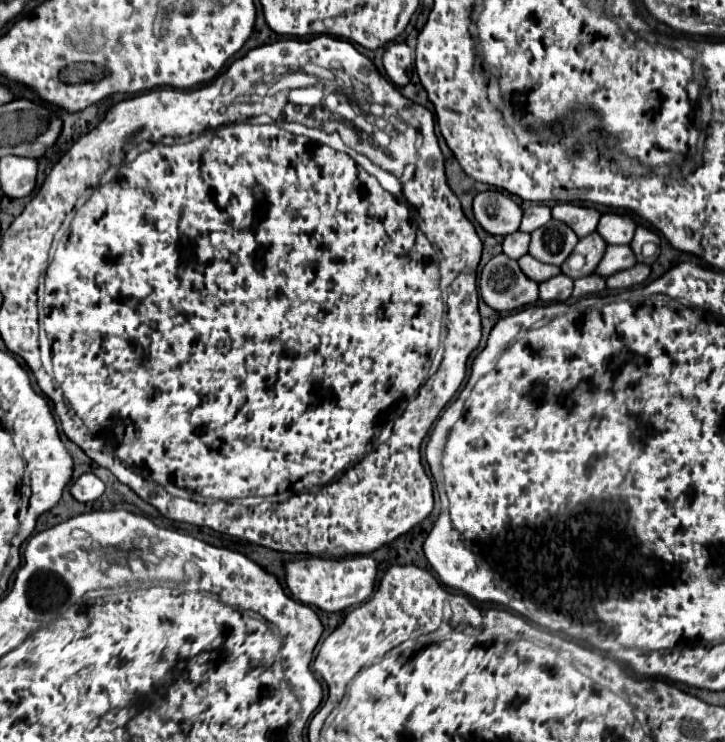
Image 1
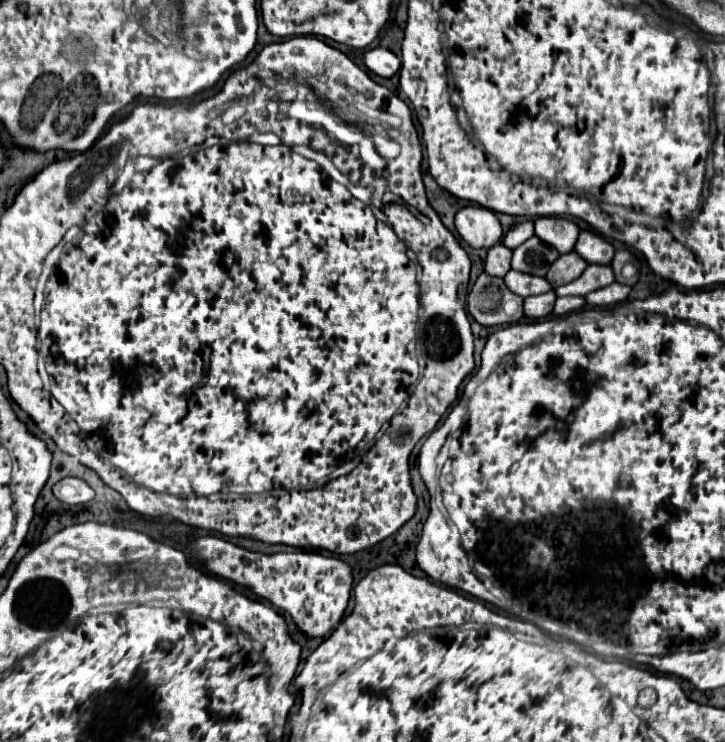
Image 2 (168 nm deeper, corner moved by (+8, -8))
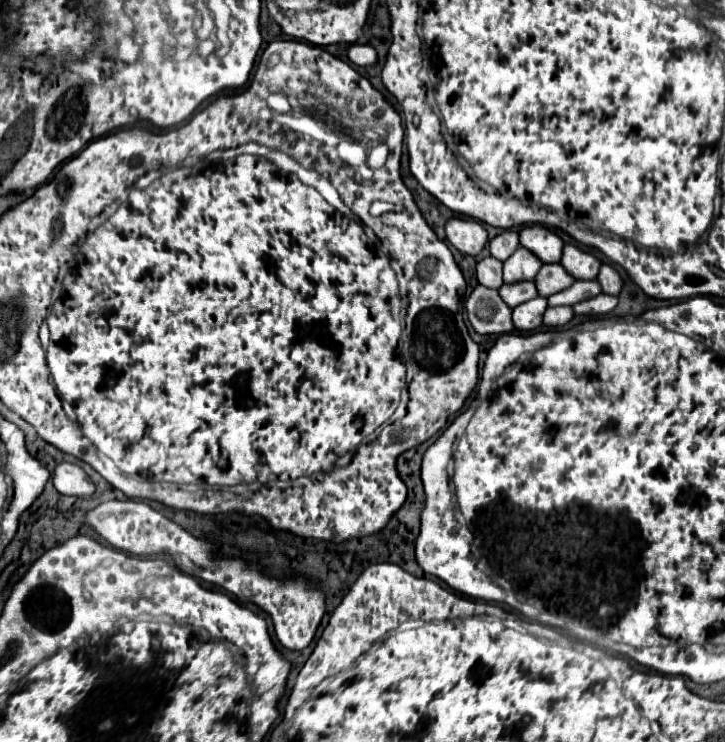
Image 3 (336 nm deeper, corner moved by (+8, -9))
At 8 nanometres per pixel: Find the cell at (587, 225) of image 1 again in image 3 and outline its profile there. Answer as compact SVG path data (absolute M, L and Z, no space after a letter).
M529 226L519 232L519 246L531 250L543 264L559 262L563 252L563 240L543 226Z

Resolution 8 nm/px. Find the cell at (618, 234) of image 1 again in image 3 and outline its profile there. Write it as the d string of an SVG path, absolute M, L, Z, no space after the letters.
M575 244L563 246L563 268L567 274L571 274L575 280L595 280L601 268L601 262L587 250L581 250Z

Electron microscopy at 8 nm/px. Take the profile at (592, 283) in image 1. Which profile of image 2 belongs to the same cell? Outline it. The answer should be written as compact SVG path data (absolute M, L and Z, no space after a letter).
M559 297L553 309L553 315L567 315L573 313L575 309L583 309L585 307L585 297Z

